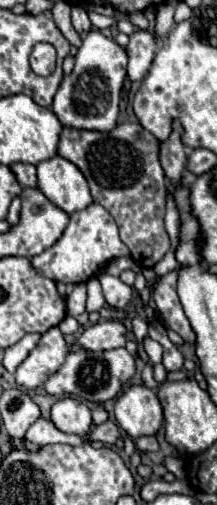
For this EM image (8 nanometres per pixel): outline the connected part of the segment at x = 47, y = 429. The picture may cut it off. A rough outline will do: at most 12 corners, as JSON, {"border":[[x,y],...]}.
{"border":[[38,418],[26,432],[26,440],[48,444],[82,445],[94,448],[102,442],[90,440],[89,435],[68,436],[54,426],[50,418]]}

